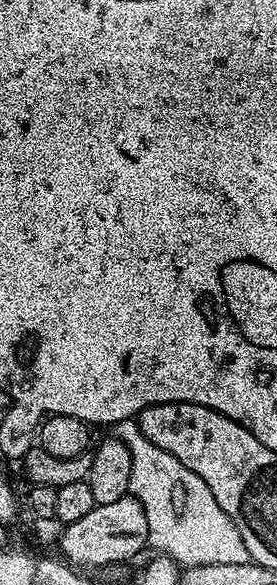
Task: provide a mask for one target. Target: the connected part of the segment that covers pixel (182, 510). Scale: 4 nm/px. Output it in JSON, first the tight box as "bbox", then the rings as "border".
{"bbox":[113,420,250,567],"border":[[[137,420],[122,421],[113,426],[113,436],[128,449],[128,455],[132,461],[129,492],[144,507],[144,515],[148,519],[148,538],[151,546],[155,545],[159,554],[169,557],[182,567],[195,565],[245,565],[250,561],[248,547],[244,547],[244,539],[240,539],[240,531],[220,511],[220,503],[212,499],[212,491],[208,491],[208,483],[200,479],[184,463],[180,463],[168,451],[160,451],[156,443],[152,443],[138,429]]]}

